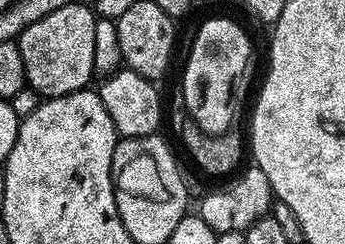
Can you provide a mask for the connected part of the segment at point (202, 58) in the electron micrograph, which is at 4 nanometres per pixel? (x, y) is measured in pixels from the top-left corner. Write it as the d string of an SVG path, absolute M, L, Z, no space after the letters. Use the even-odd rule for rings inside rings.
M210 18L194 34L186 67L182 70L182 102L186 105L189 121L195 122L209 134L225 134L235 125L230 97L238 77L250 62L250 38L238 22L230 18Z

